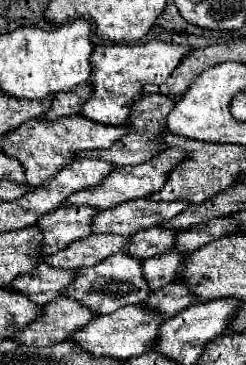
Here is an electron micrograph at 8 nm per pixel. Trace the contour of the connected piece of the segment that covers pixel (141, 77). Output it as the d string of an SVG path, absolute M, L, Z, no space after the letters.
M149 41L145 45L127 45L127 43L111 43L111 45L97 45L91 53L91 97L83 103L79 115L91 119L95 123L105 125L123 125L129 115L129 107L143 85L153 83L161 85L171 75L171 71L181 63L187 47L171 45L163 41Z

